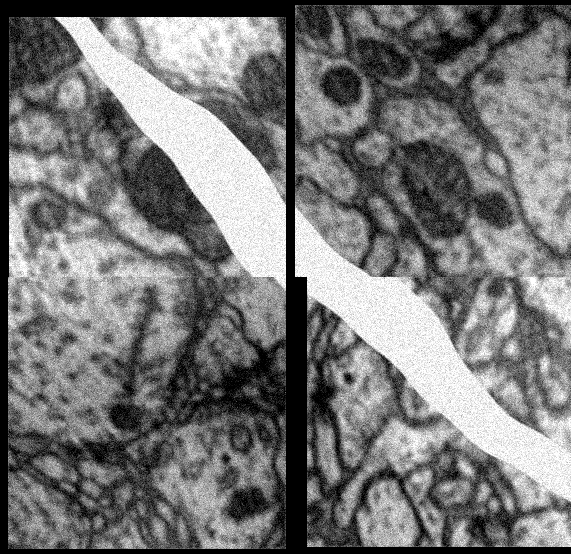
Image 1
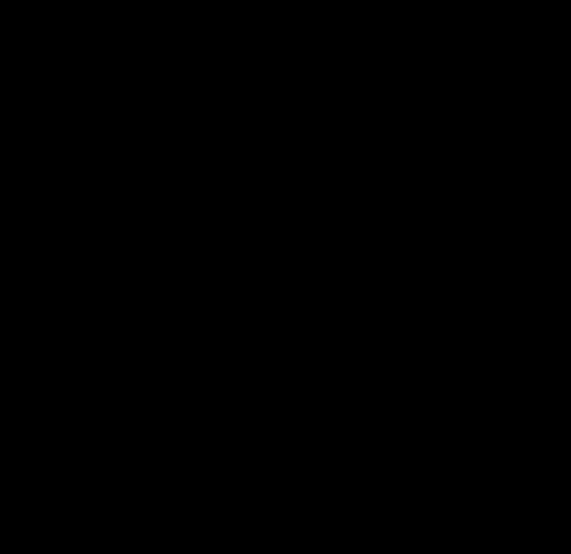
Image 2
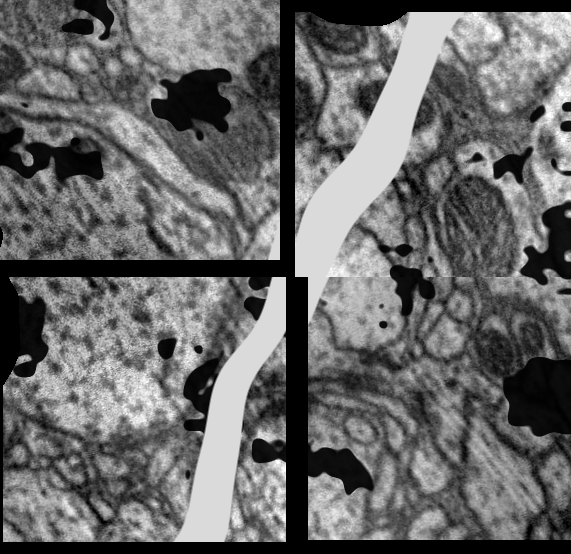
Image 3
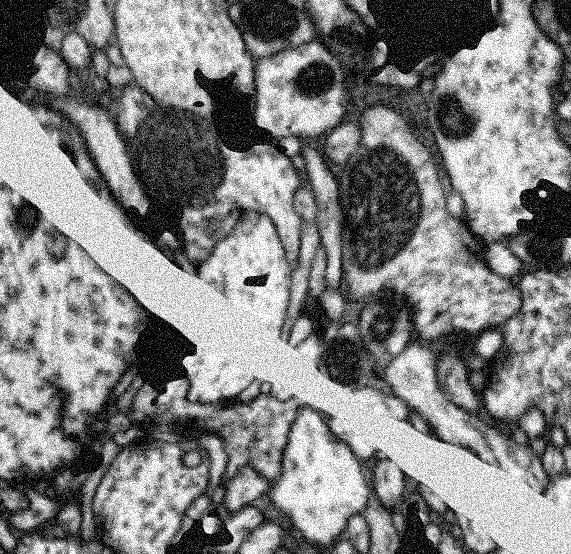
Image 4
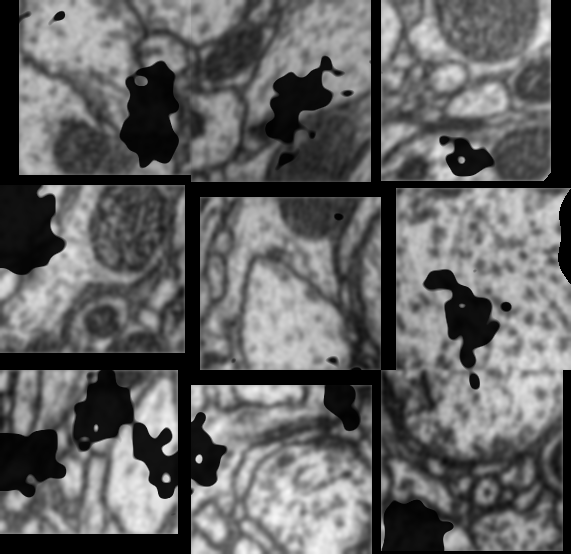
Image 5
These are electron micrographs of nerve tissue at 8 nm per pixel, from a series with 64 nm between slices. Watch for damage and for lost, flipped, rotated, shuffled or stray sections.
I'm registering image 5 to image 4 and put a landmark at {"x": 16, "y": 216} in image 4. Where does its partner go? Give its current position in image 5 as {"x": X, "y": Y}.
{"x": 426, "y": 172}

